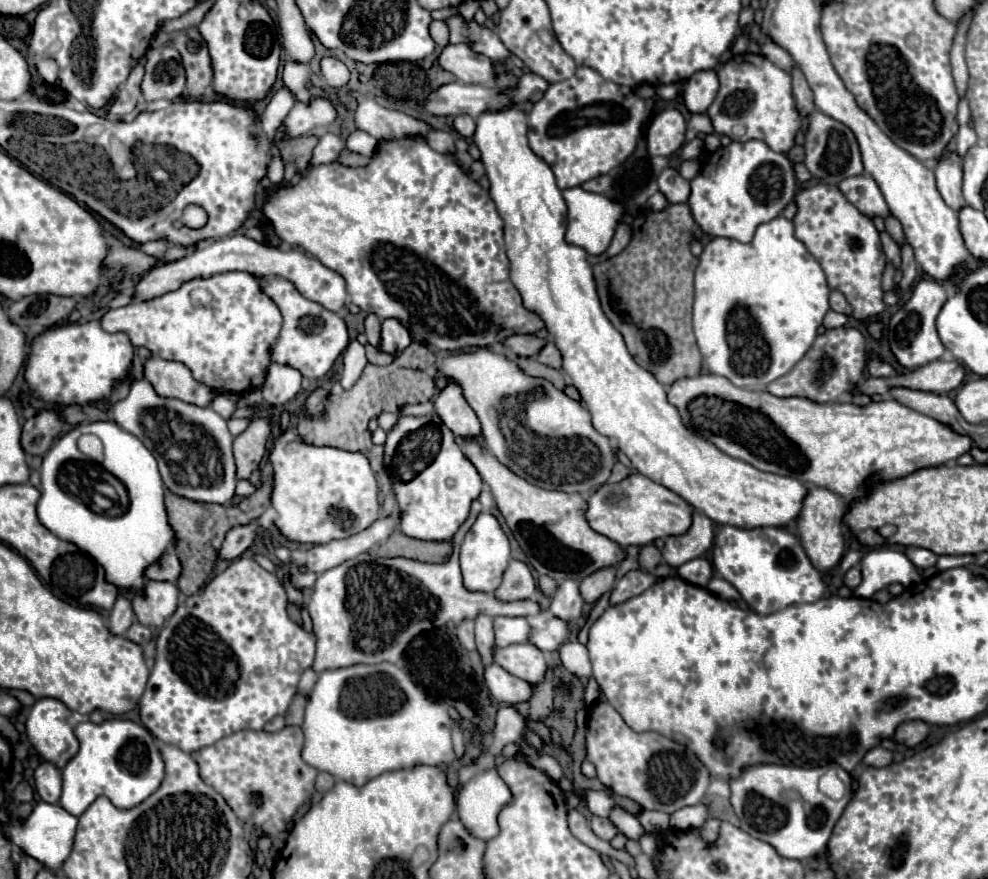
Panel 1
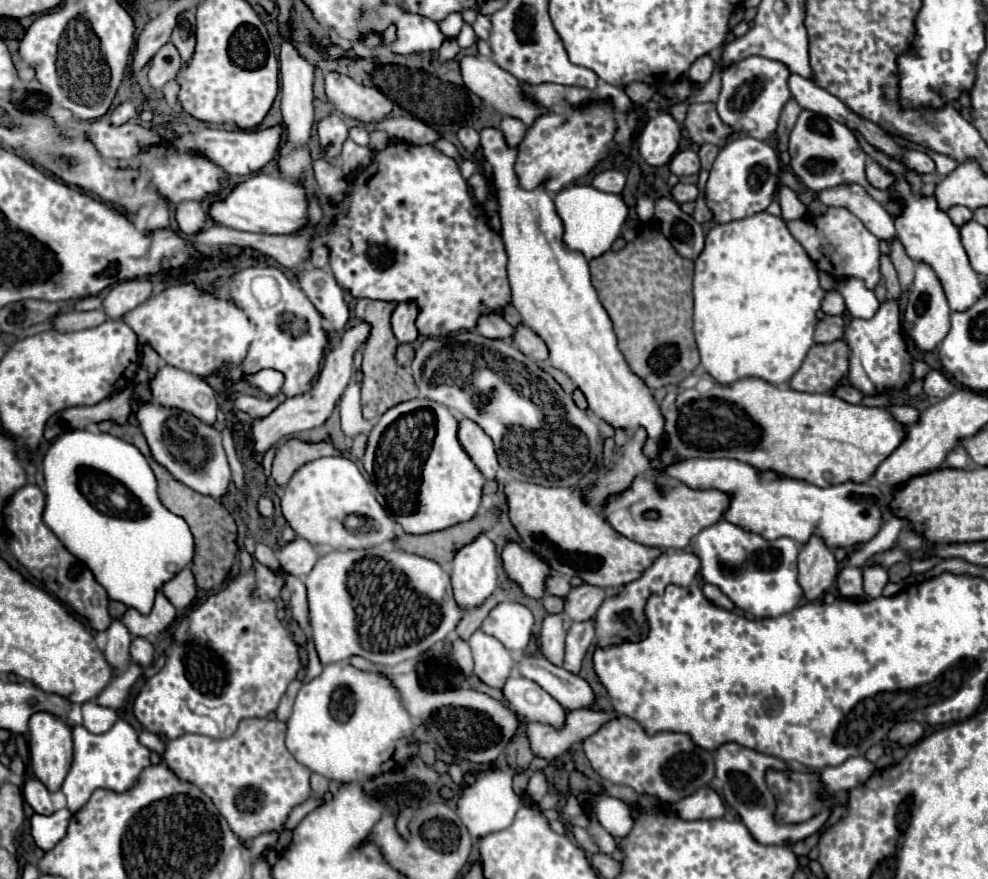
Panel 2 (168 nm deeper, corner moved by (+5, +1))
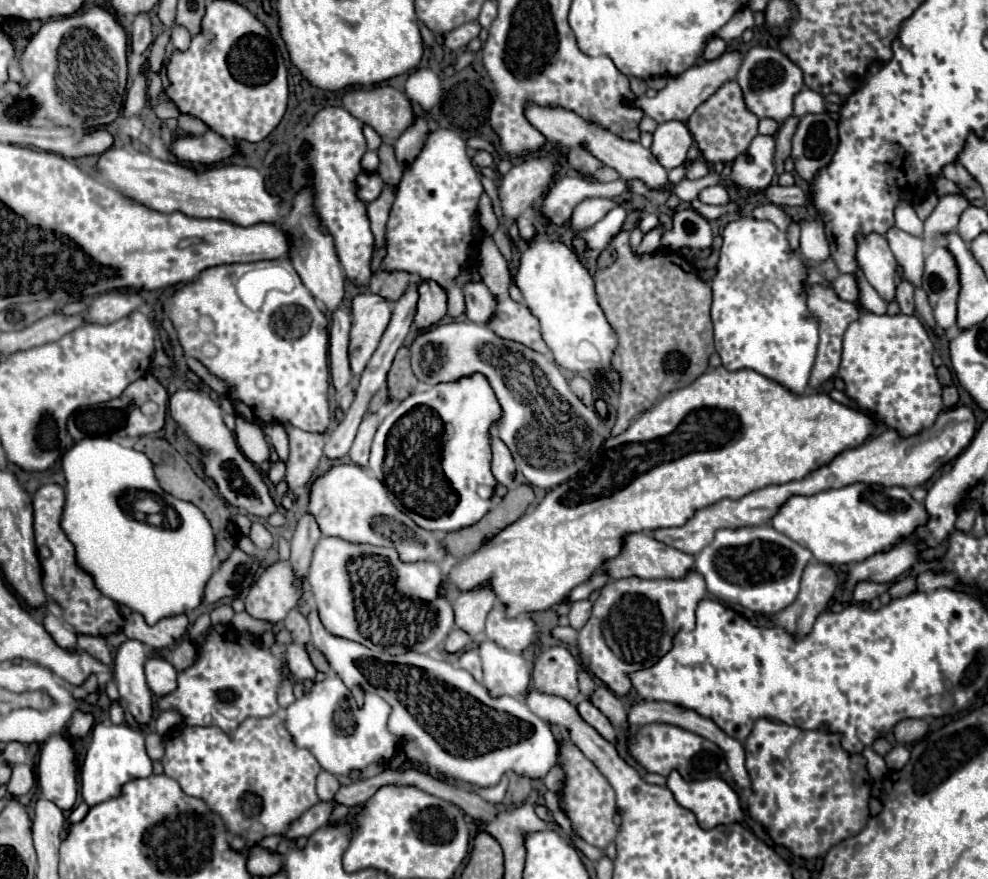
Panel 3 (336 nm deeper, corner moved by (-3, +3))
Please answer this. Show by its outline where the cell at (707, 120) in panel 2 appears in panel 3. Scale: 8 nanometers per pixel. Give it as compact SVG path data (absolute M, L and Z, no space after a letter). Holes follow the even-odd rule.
M732 79L730 83L724 83L706 103L696 107L694 115L686 121L686 127L690 129L702 157L706 163L732 163L740 153L746 153L752 139L758 135L758 117L742 103L742 89Z

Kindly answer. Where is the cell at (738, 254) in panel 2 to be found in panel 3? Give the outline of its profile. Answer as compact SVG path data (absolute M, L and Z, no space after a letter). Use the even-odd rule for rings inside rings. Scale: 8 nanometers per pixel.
M744 217L740 221L732 221L726 225L724 233L722 233L722 247L720 247L720 261L718 261L718 273L712 279L712 291L714 291L714 301L712 301L712 323L714 323L714 343L716 343L716 351L722 357L722 365L728 371L740 371L740 369L752 369L764 377L768 377L774 383L780 383L782 387L786 387L790 393L794 395L802 395L808 379L810 379L810 371L814 367L814 357L816 357L816 347L818 347L818 321L814 317L806 317L806 291L802 291L804 279L806 279L806 265L802 255L790 253L790 245L786 239L786 233L780 231L772 221L760 221L754 217Z

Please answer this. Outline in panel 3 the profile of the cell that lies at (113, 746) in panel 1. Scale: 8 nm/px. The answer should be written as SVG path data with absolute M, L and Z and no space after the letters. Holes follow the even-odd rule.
M98 723L94 727L90 747L86 751L86 759L82 765L82 797L90 807L118 797L122 793L124 783L150 775L152 775L152 761L146 753L142 731L130 725Z

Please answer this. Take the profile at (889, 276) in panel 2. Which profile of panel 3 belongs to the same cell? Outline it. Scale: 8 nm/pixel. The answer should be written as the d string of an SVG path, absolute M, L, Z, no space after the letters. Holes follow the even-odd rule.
M902 279L898 283L898 289L896 289L896 301L900 305L900 311L904 315L914 315L914 287Z

